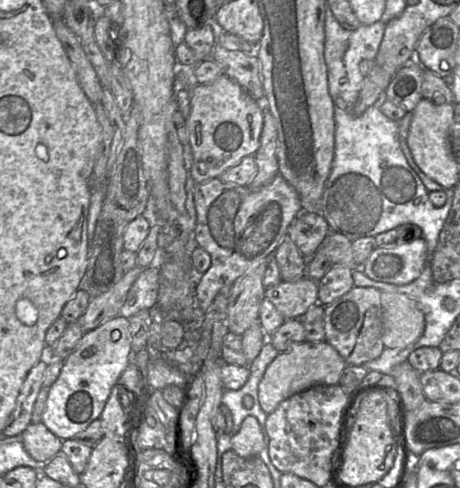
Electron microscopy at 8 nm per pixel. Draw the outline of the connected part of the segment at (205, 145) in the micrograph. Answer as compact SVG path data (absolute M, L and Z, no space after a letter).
M224 73L209 84L196 84L190 90L190 99L186 126L193 153L191 176L195 183L217 178L242 158L255 155L264 123L263 102L255 100Z

